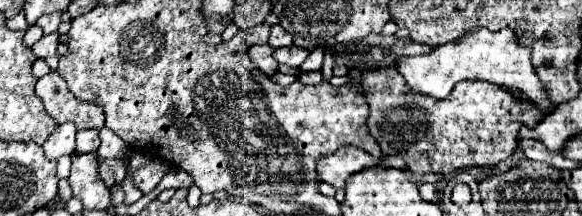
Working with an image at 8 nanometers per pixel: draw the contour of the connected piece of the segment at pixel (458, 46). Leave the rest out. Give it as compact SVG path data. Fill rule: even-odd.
M479 28L473 34L467 34L467 36L463 36L457 42L449 42L449 44L443 44L443 46L433 48L429 54L415 56L415 58L399 58L397 64L399 64L397 68L399 68L401 76L405 78L405 82L409 84L409 88L413 92L423 92L423 94L433 96L433 98L439 98L439 100L441 98L447 98L449 92L453 90L453 86L457 82L461 82L461 80L485 80L485 82L497 84L497 86L513 92L515 98L519 98L519 100L527 98L529 102L537 104L545 114L551 110L551 100L547 96L547 90L541 84L541 80L537 78L537 72L535 72L535 68L531 64L531 52L525 46L519 46L517 34L513 30L509 30L509 28L497 30L497 32L491 32L487 28Z

